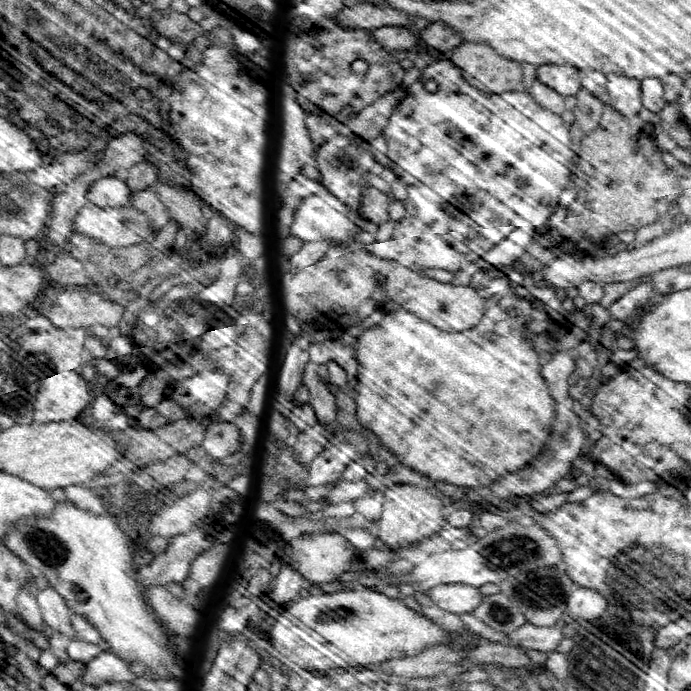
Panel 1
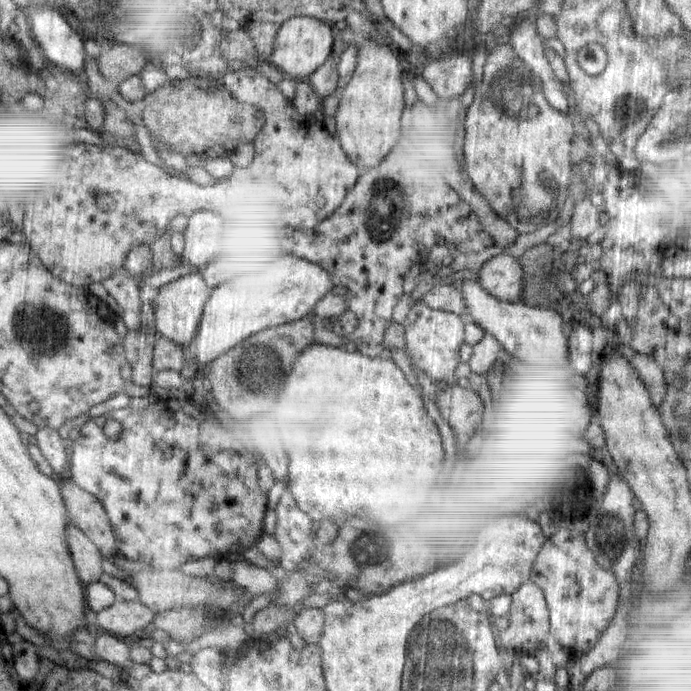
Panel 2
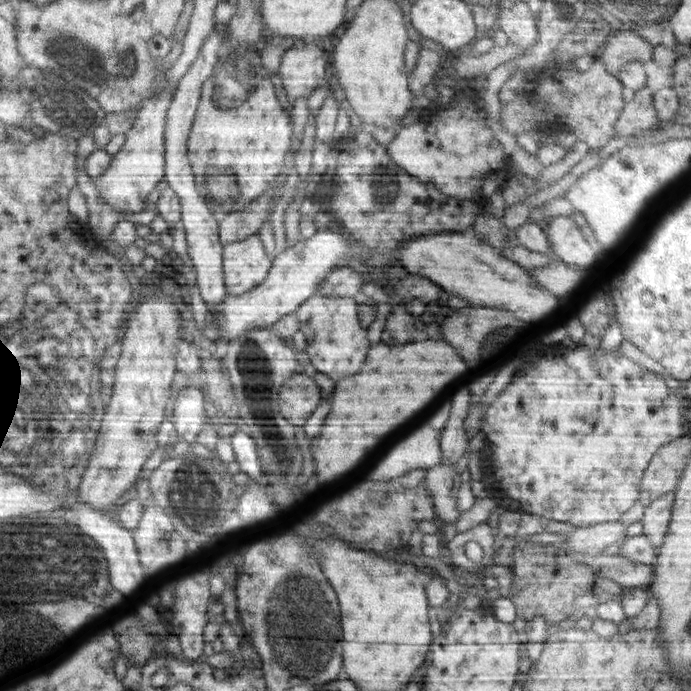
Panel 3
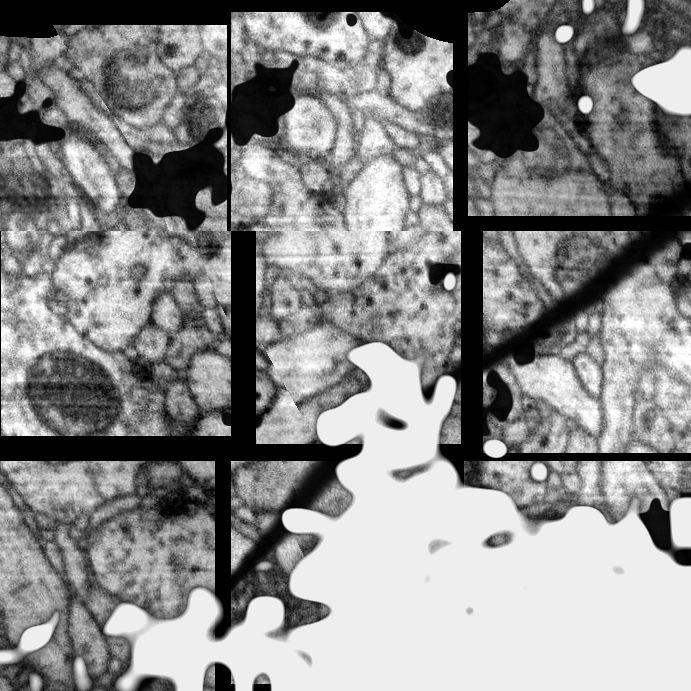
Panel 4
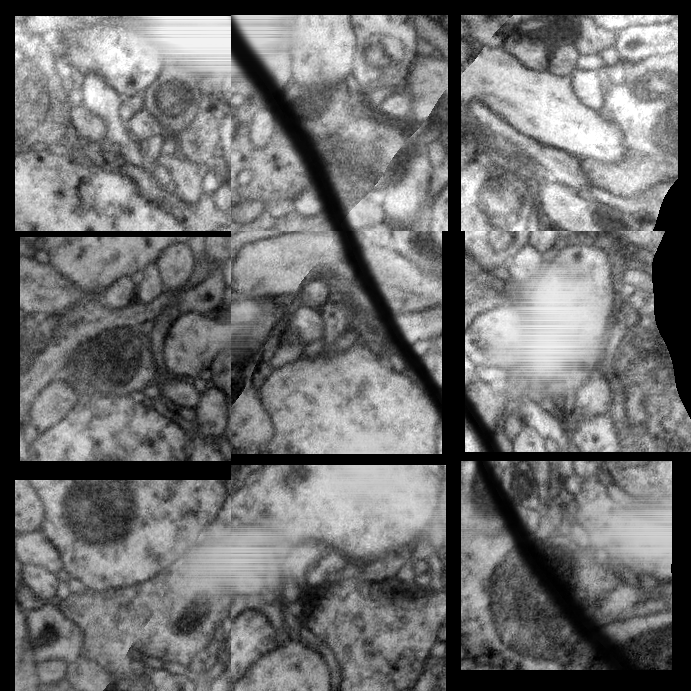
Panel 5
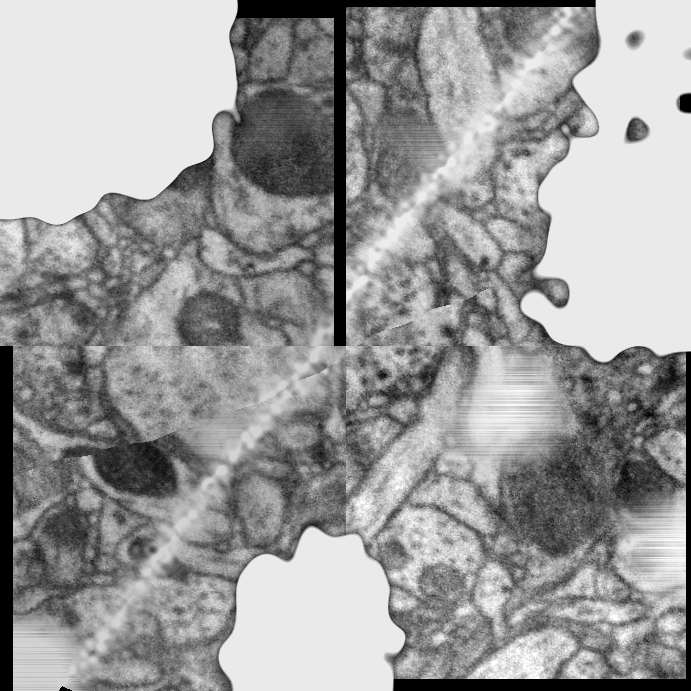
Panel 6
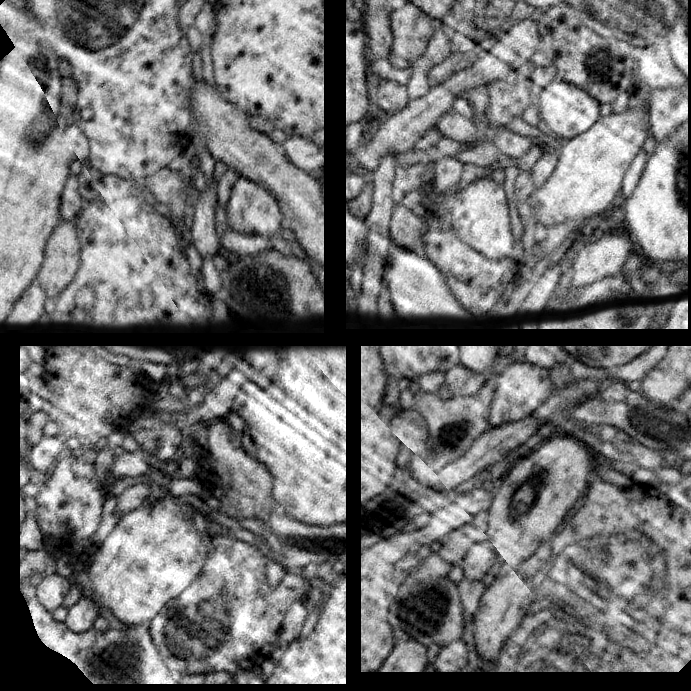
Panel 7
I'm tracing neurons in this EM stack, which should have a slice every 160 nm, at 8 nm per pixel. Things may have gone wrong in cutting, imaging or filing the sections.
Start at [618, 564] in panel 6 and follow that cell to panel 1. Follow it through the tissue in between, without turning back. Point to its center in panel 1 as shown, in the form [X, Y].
[2, 499]

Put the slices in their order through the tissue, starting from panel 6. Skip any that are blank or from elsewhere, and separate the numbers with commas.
6, 5, 1, 7, 3, 2, 4

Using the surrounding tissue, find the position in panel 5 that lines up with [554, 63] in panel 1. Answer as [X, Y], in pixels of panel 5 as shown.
[24, 567]

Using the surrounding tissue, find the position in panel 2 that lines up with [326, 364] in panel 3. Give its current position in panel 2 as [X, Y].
[437, 376]

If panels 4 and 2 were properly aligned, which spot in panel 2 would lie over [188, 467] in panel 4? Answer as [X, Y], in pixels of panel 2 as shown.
[169, 361]

